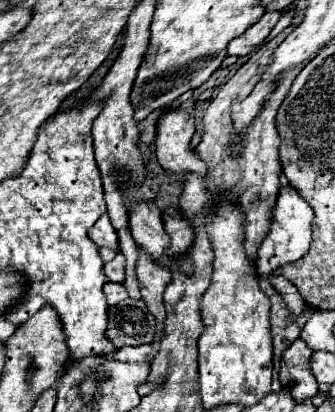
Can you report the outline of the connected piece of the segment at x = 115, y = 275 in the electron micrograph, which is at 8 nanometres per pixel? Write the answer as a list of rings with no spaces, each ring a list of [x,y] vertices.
[[[117,252],[115,260],[103,266],[103,272],[105,272],[107,280],[111,280],[111,282],[123,282],[125,280],[125,256],[121,252]]]

